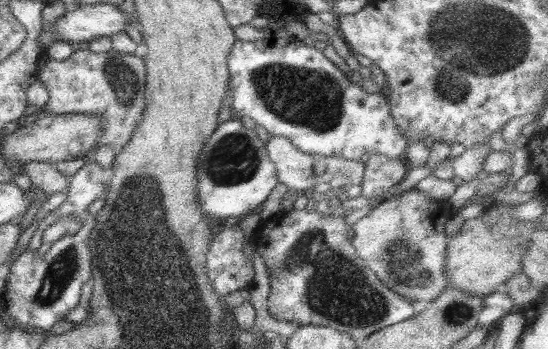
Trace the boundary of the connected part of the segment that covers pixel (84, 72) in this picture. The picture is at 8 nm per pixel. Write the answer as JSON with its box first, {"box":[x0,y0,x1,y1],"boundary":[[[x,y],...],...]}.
{"box":[36,49,146,153],"boundary":[[[110,49],[104,53],[76,50],[64,60],[45,59],[36,79],[48,91],[44,110],[55,115],[89,114],[102,119],[101,136],[89,153],[97,147],[108,146],[119,153],[137,127],[144,104],[146,71],[141,58]]]}

